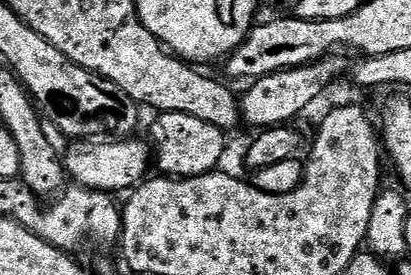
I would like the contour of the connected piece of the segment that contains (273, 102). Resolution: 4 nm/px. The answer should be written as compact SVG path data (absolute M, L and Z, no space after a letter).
M343 54L324 56L312 64L300 68L290 68L284 72L274 72L261 76L250 85L247 93L241 96L241 120L244 125L252 124L255 130L277 128L290 125L338 76L348 75L349 64Z

